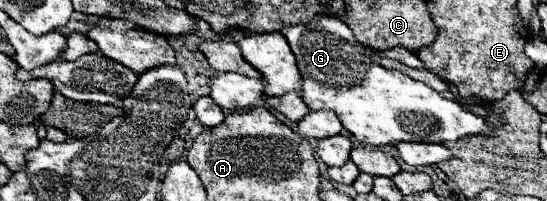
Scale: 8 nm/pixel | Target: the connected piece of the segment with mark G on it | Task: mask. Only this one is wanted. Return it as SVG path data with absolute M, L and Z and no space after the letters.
M318 17L310 25L286 27L282 35L288 39L304 79L304 103L312 111L334 111L344 129L366 145L382 147L400 141L442 143L496 131L496 125L490 125L486 117L478 117L458 101L442 97L430 85L362 57L352 31L338 19Z

